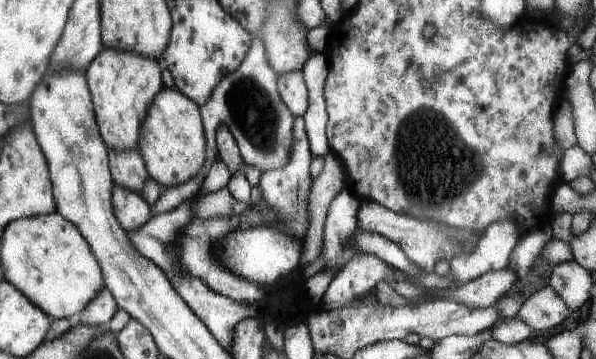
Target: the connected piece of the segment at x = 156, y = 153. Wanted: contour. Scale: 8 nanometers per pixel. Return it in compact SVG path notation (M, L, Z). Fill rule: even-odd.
M166 86L152 100L146 118L140 124L138 151L150 177L172 188L194 178L206 162L206 140L200 108L175 88Z

